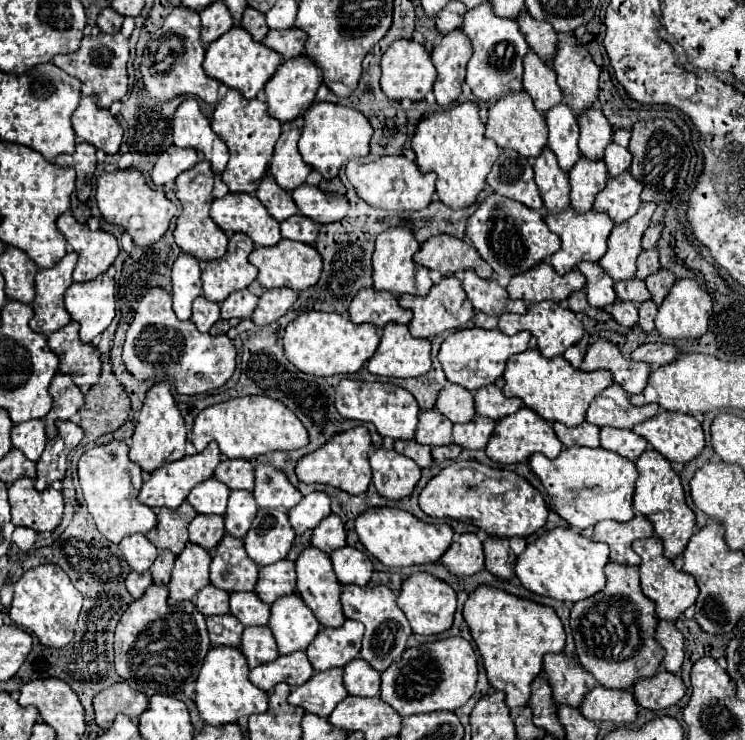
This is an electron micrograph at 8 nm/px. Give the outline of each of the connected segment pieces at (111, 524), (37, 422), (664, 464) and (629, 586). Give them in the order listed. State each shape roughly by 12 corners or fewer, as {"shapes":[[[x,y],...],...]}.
{"shapes":[[[112,439],[78,459],[98,531],[112,543],[156,525],[142,469]],[[42,419],[14,425],[12,445],[30,461],[46,447]],[[656,449],[638,457],[634,513],[674,559],[696,525],[680,477]],[[636,565],[570,609],[578,661],[608,689],[654,675],[662,645]]]}

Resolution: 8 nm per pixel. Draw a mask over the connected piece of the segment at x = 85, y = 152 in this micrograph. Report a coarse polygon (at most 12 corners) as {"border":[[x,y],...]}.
{"border":[[78,143],[70,155],[58,155],[56,165],[76,169],[76,193],[88,201],[96,171],[94,145]]}

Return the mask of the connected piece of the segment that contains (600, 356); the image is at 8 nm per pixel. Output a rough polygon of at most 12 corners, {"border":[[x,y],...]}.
{"border":[[598,339],[586,349],[582,371],[610,369],[628,395],[640,393],[652,373],[620,347]]}

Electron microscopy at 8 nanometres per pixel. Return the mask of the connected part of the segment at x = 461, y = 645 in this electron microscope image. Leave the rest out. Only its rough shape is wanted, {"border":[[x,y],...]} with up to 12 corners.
{"border":[[464,637],[408,647],[382,671],[402,717],[456,711],[474,693]]}

